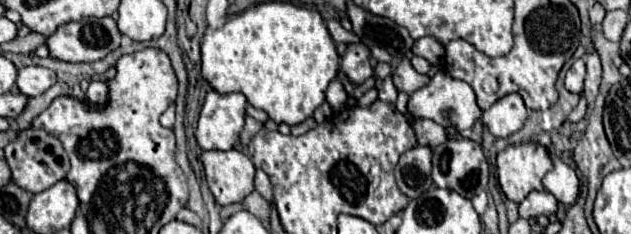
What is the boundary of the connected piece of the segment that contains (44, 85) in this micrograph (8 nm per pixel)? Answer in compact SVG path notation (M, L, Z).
M37 65L23 67L23 69L19 69L19 75L17 75L17 87L27 97L35 97L35 95L45 93L55 81L57 81L55 71L45 69L45 67L37 67Z

